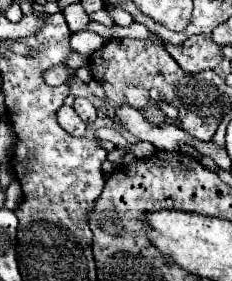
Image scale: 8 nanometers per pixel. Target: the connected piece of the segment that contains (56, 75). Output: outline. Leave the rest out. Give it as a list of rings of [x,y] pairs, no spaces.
[[[54,67],[44,73],[44,80],[50,86],[59,86],[67,81],[69,75],[69,69],[64,67]]]

